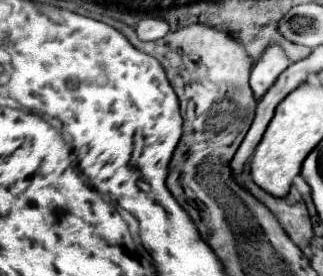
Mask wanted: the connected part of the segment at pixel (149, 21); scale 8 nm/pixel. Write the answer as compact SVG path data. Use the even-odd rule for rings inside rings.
M142 18L136 24L136 34L140 40L158 40L168 32L168 22L158 18Z

